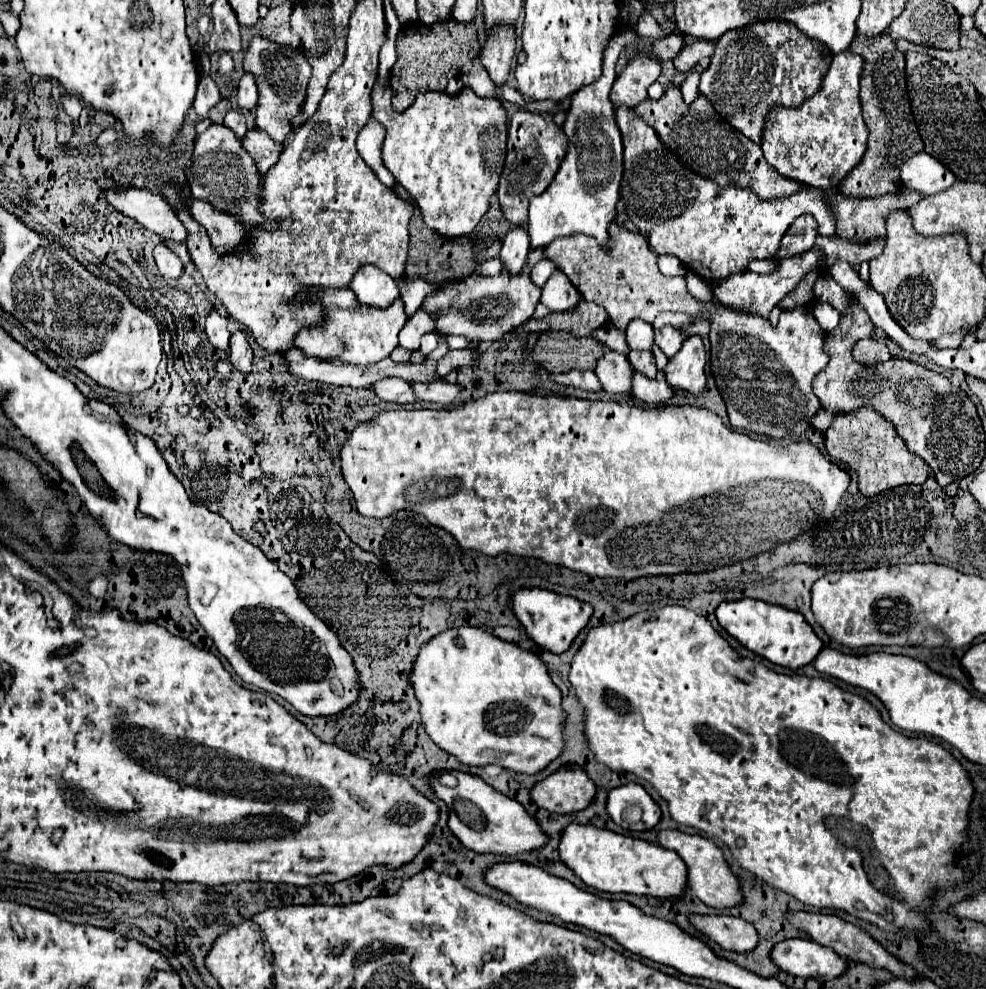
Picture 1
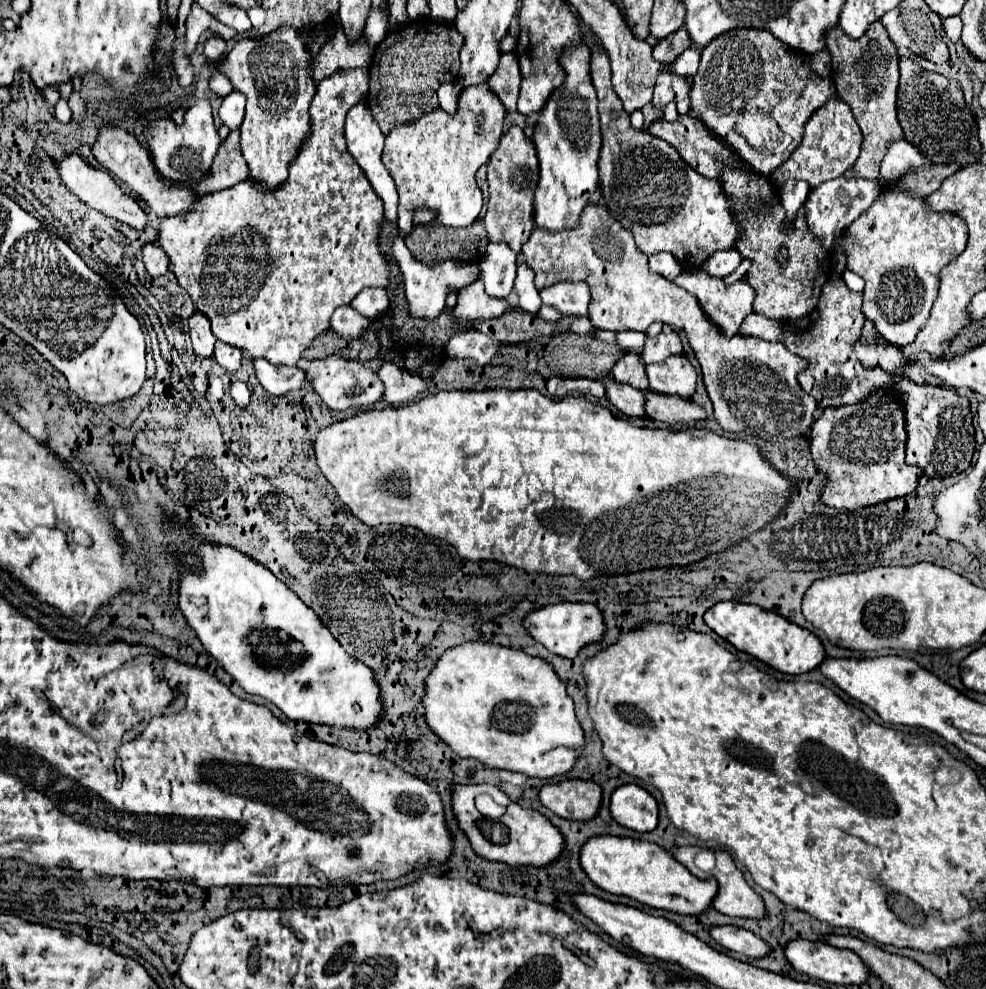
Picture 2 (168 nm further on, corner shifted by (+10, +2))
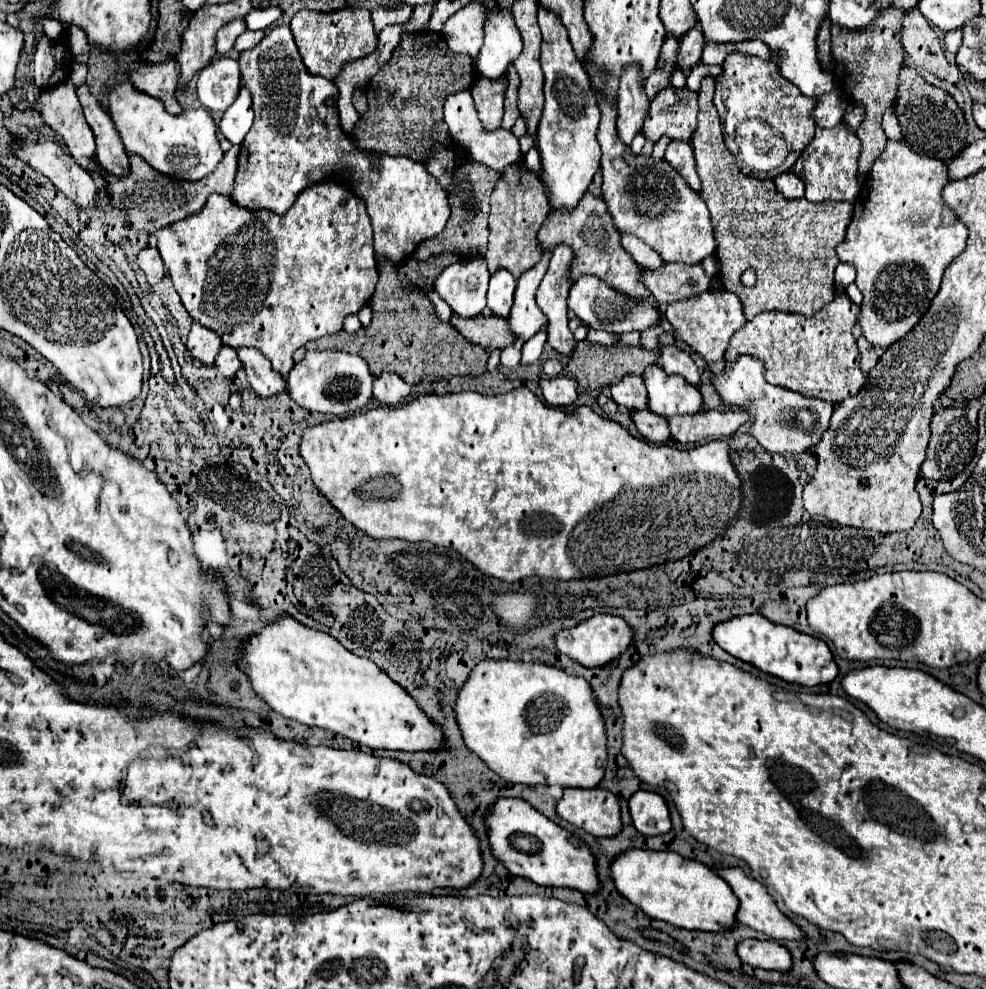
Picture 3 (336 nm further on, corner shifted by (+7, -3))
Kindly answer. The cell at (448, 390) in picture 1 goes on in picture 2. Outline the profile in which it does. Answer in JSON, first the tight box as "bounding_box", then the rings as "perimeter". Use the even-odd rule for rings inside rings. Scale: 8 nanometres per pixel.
{"bounding_box":[377,362,429,406],"perimeter":[[[383,362],[377,370],[377,376],[385,384],[385,402],[391,406],[411,402],[429,388],[421,376],[397,368],[393,362]]]}

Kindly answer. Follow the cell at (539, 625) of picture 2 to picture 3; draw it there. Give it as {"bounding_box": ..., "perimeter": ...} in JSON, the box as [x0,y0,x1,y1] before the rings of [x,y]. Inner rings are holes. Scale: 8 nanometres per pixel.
{"bounding_box":[556,615,634,667],"perimeter":[[[594,615],[588,621],[580,623],[574,629],[564,629],[556,635],[556,649],[584,667],[604,667],[610,661],[618,659],[634,641],[632,627],[616,615]]]}

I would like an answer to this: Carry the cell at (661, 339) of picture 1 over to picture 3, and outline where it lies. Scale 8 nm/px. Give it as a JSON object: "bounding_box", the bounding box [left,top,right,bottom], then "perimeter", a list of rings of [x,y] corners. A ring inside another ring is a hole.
{"bounding_box":[660,345,700,387],"perimeter":[[[674,345],[662,347],[660,367],[670,375],[684,377],[694,387],[700,387],[700,373],[698,373],[698,367],[696,367],[694,359],[690,357],[690,353],[686,353]]]}

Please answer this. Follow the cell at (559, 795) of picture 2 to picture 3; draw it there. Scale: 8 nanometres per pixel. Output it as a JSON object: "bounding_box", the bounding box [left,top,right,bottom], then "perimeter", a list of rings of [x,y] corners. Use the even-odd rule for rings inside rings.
{"bounding_box":[558,789,622,837],"perimeter":[[[564,789],[558,815],[596,837],[616,837],[622,831],[620,803],[606,789]]]}

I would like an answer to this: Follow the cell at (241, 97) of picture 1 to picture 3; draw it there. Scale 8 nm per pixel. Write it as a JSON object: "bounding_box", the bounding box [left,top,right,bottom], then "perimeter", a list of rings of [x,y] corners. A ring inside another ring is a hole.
{"bounding_box":[220,85,252,145],"perimeter":[[[242,85],[240,91],[238,91],[238,97],[236,101],[224,111],[222,115],[222,121],[220,121],[220,131],[222,135],[234,143],[234,145],[240,145],[246,137],[246,133],[250,131],[252,127],[252,95],[250,91]]]}

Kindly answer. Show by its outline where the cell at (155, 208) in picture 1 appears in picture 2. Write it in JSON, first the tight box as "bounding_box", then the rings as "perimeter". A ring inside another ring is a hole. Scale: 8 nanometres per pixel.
{"bounding_box":[57,154,147,230],"perimeter":[[[69,154],[63,162],[57,164],[57,168],[59,168],[59,174],[61,174],[63,184],[65,184],[79,200],[83,200],[87,206],[103,212],[103,214],[109,216],[109,218],[121,220],[121,222],[125,222],[125,224],[129,224],[129,226],[133,226],[133,228],[137,228],[137,230],[143,230],[143,228],[147,226],[147,212],[143,210],[141,202],[135,200],[135,198],[131,198],[129,194],[125,194],[125,192],[115,184],[115,180],[109,176],[109,172],[91,168],[79,154]]]}

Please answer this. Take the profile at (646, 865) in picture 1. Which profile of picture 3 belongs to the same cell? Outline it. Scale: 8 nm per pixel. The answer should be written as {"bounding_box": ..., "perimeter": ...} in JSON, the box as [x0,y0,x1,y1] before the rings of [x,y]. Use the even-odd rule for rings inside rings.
{"bounding_box":[612,849,738,933],"perimeter":[[[630,849],[612,863],[614,883],[630,903],[640,907],[648,917],[666,921],[674,927],[720,933],[736,923],[738,897],[730,885],[700,861],[686,859],[672,851]]]}

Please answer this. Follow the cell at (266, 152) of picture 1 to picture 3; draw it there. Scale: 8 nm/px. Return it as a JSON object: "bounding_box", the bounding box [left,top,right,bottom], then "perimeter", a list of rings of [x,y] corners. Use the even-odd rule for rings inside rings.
{"bounding_box":[98,145,238,233],"perimeter":[[[232,145],[232,149],[224,155],[224,159],[220,161],[220,165],[216,167],[216,171],[212,171],[208,177],[204,177],[202,181],[180,181],[168,175],[162,175],[160,171],[152,169],[140,155],[136,153],[128,153],[130,159],[130,173],[128,175],[110,175],[106,173],[102,167],[98,169],[100,177],[106,183],[106,191],[110,195],[110,205],[118,211],[126,213],[126,225],[138,229],[138,231],[146,231],[146,233],[154,233],[166,225],[172,225],[188,215],[198,213],[206,199],[212,193],[220,193],[220,195],[228,195],[228,189],[232,189],[232,181],[236,175],[236,161],[238,161],[238,145]]]}

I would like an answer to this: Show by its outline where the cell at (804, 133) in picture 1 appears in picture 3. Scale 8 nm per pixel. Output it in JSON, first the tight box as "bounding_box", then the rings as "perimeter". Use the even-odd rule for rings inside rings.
{"bounding_box":[794,125,860,203],"perimeter":[[[836,125],[836,129],[816,129],[816,137],[802,151],[800,159],[794,165],[794,173],[806,185],[806,199],[812,203],[828,199],[854,201],[856,193],[860,193],[860,183],[856,181],[858,155],[860,155],[860,139],[854,133],[848,133],[844,125]]]}

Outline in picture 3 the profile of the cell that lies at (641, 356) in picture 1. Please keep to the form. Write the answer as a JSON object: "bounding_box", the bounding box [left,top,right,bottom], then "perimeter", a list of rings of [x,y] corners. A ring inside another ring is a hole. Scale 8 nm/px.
{"bounding_box":[612,377,646,411],"perimeter":[[[624,377],[620,383],[612,385],[612,399],[620,405],[626,407],[628,411],[638,411],[646,409],[646,389],[642,383],[642,377]]]}

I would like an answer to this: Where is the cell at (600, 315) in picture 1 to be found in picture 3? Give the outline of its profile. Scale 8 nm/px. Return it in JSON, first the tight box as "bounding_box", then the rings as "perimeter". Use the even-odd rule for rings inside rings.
{"bounding_box":[450,315,512,349],"perimeter":[[[452,315],[450,323],[468,341],[482,345],[484,349],[502,349],[504,345],[508,345],[508,341],[512,341],[512,333],[508,333],[506,319],[496,315],[490,315],[490,317],[476,315],[472,319],[462,319]]]}

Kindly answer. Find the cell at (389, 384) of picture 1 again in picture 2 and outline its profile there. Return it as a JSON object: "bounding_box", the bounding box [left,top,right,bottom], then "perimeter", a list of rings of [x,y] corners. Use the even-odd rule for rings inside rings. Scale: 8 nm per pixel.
{"bounding_box":[307,356,385,410],"perimeter":[[[331,356],[325,360],[309,362],[307,376],[311,380],[313,390],[333,410],[345,410],[351,406],[369,406],[369,404],[381,400],[383,392],[385,392],[381,380],[377,378],[377,374],[371,368],[357,364],[357,362],[347,362],[341,356]]]}

